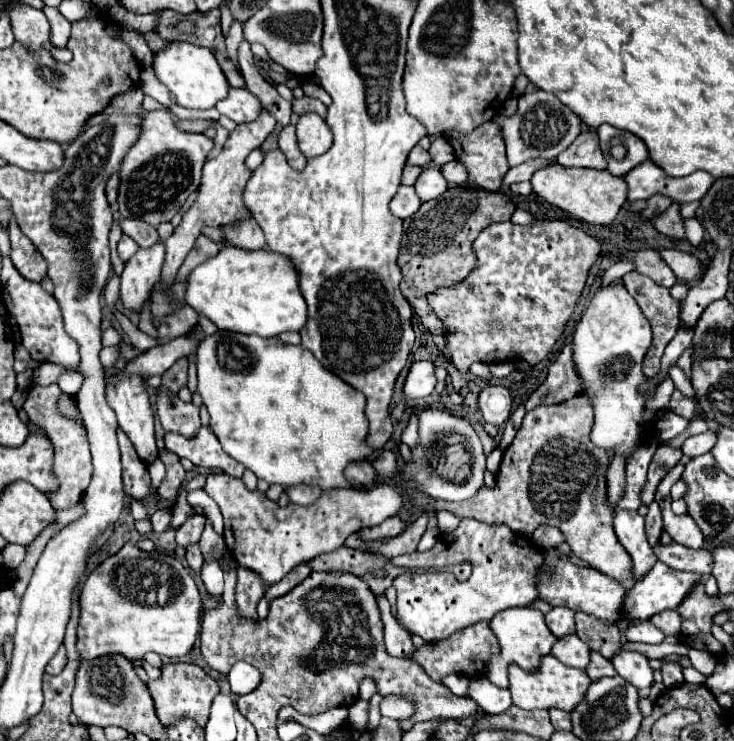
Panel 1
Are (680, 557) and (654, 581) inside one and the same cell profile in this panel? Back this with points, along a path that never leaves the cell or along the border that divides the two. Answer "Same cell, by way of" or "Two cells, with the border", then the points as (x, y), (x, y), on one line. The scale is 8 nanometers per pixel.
Two cells, with the border (658, 561), (663, 562), (663, 564), (666, 564), (667, 566), (670, 566), (673, 570), (702, 574), (702, 577), (705, 578)

